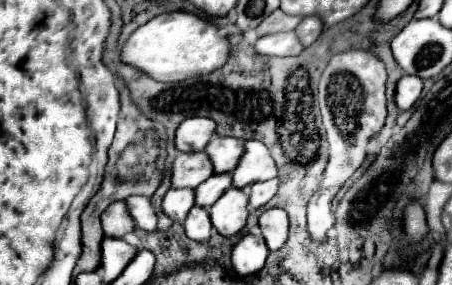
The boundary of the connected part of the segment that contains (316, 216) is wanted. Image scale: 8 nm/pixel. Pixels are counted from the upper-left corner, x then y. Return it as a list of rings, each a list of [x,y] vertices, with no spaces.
[[[345,51],[335,55],[327,69],[323,71],[319,83],[319,107],[323,115],[323,125],[329,141],[329,163],[323,171],[323,183],[311,195],[307,203],[307,223],[309,233],[315,241],[325,241],[327,231],[333,225],[331,201],[345,185],[345,181],[363,165],[367,143],[383,129],[387,119],[385,101],[385,81],[387,73],[383,63],[369,51]]]

